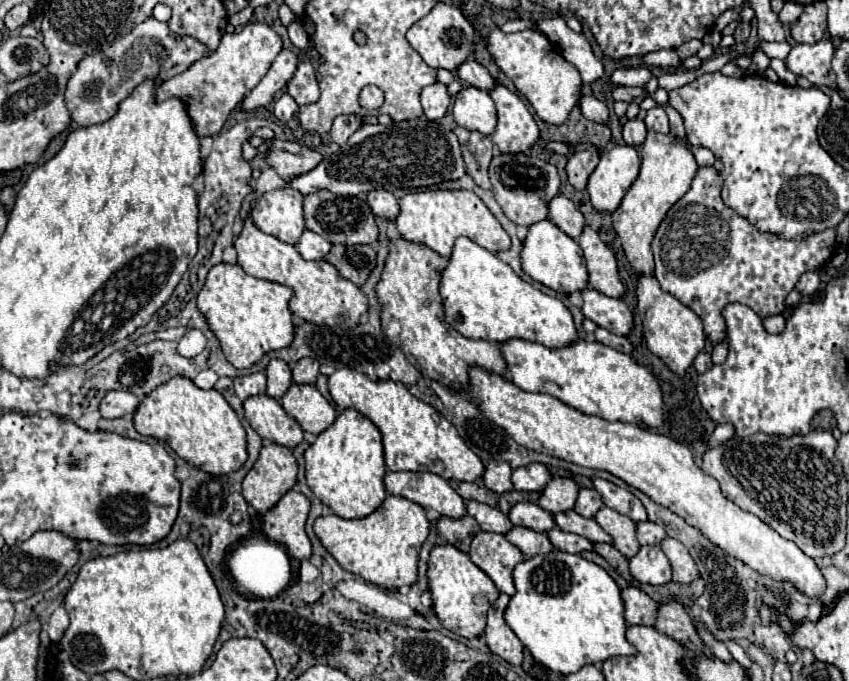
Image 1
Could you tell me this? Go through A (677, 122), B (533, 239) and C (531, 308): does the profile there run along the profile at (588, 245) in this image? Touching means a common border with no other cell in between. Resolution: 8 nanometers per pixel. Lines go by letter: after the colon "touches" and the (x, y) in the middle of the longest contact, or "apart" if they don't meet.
A: apart
B: touches (584, 261)
C: apart

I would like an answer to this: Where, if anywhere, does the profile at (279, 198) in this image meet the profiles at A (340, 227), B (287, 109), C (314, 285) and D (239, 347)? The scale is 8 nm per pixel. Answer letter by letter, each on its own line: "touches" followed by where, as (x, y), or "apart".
A: touches (303, 212)
B: apart
C: touches (267, 232)
D: apart

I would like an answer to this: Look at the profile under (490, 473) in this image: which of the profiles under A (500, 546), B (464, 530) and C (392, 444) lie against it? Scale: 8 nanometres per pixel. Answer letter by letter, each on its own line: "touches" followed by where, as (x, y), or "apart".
A: apart
B: apart
C: touches (482, 472)

